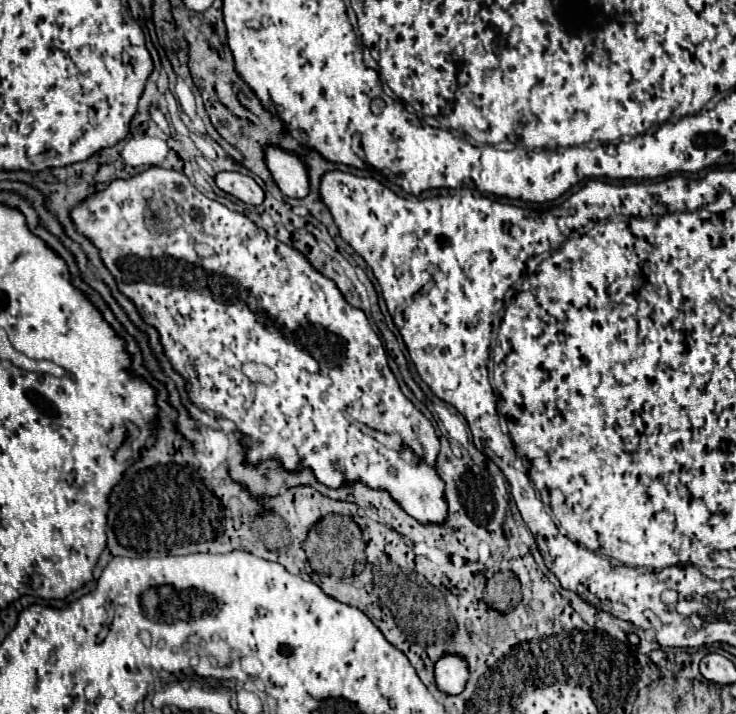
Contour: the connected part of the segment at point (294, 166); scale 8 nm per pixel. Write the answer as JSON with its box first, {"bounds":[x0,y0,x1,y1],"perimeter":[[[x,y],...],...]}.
{"bounds":[264,145,310,199],"perimeter":[[[278,145],[264,149],[264,163],[272,173],[278,189],[290,199],[302,199],[310,191],[308,169],[300,155],[290,153]]]}

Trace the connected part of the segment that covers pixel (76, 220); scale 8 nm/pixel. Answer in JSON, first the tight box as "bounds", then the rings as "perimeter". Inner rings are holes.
{"bounds":[70,167,448,525],"perimeter":[[[150,167],[150,169],[138,173],[130,179],[114,179],[102,191],[94,191],[84,201],[74,205],[70,209],[70,219],[76,227],[76,231],[80,235],[84,235],[98,249],[104,267],[116,279],[118,291],[136,305],[136,311],[142,315],[144,323],[154,327],[160,333],[160,341],[164,341],[164,351],[166,351],[168,361],[172,363],[172,369],[186,379],[186,387],[188,387],[186,391],[190,395],[190,401],[200,411],[212,411],[212,413],[218,413],[218,417],[224,417],[228,421],[232,421],[236,425],[236,429],[244,435],[246,441],[242,441],[242,445],[248,443],[248,447],[244,451],[246,453],[246,463],[260,465],[262,461],[276,459],[284,471],[298,473],[302,469],[312,469],[314,477],[330,489],[338,489],[340,485],[348,485],[348,481],[360,481],[360,483],[368,485],[370,489],[388,491],[390,497],[410,517],[420,521],[420,525],[430,525],[430,523],[442,525],[448,519],[448,501],[446,501],[446,495],[444,495],[446,485],[440,479],[440,475],[436,473],[436,457],[438,457],[438,451],[440,451],[440,441],[436,437],[436,431],[434,431],[432,423],[400,391],[400,385],[398,385],[394,373],[388,367],[388,359],[386,359],[386,351],[382,342],[378,339],[378,335],[372,331],[366,315],[360,309],[352,307],[344,299],[344,295],[340,293],[336,283],[330,277],[324,277],[320,271],[316,271],[310,265],[310,261],[304,257],[304,253],[300,253],[292,245],[286,245],[286,243],[270,237],[264,229],[258,229],[254,223],[246,225],[246,229],[242,225],[242,229],[240,229],[240,221],[250,221],[246,215],[230,211],[222,203],[204,197],[188,181],[188,177],[184,173],[166,171],[166,169],[160,169],[160,167]],[[196,243],[208,243],[214,249],[214,255],[210,259],[202,259],[202,263],[200,263],[200,257],[194,251]],[[246,362],[264,363],[264,365],[272,367],[274,373],[276,373],[276,383],[272,385],[256,384],[254,401],[250,403],[250,407],[242,407],[244,401],[248,401],[248,397],[250,397],[248,393],[252,393],[252,383],[240,371],[240,367]],[[240,409],[244,409],[246,413],[242,415]]]}

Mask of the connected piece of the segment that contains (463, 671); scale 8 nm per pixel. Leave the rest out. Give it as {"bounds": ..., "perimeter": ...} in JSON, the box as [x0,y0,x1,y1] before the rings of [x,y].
{"bounds":[436,654,468,693],"perimeter":[[[445,654],[436,663],[436,683],[446,693],[460,693],[468,679],[468,664],[462,657]]]}

